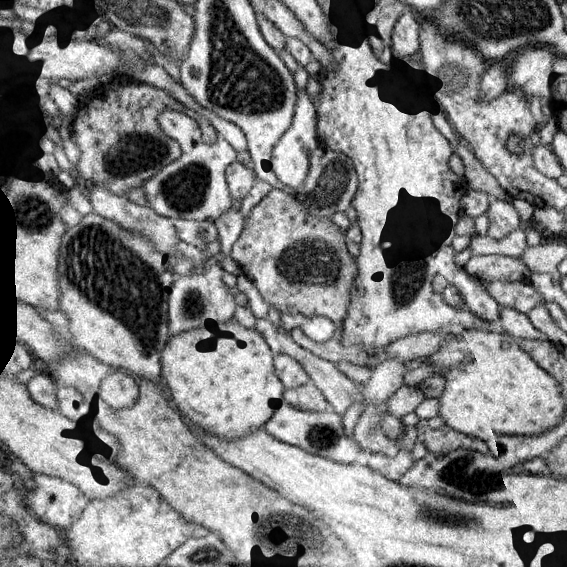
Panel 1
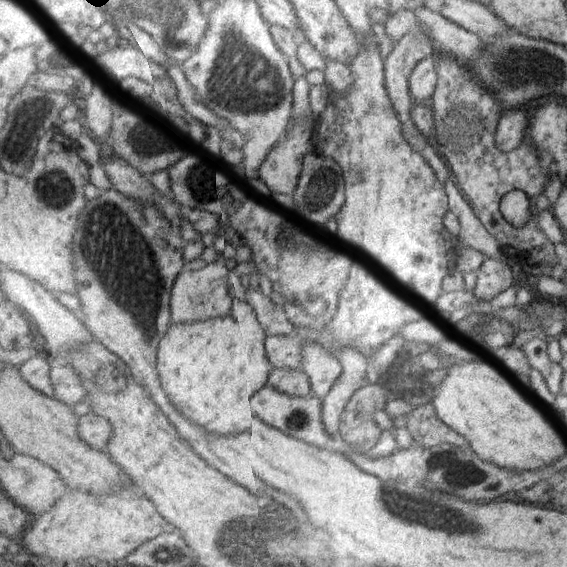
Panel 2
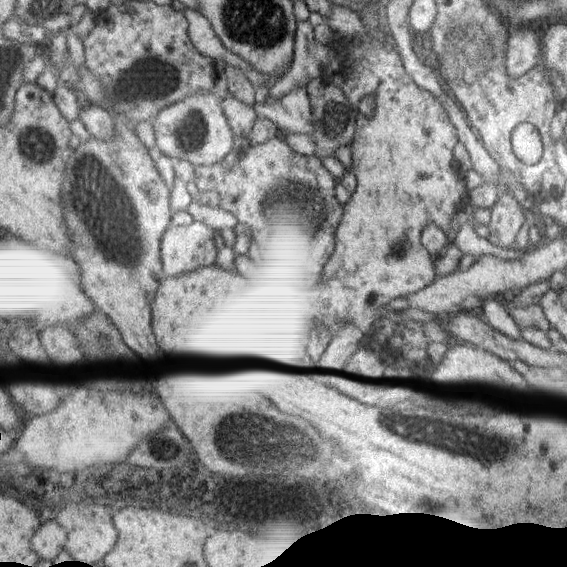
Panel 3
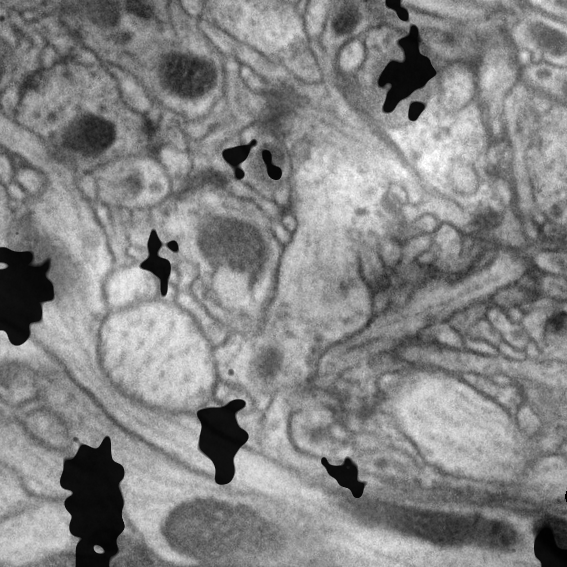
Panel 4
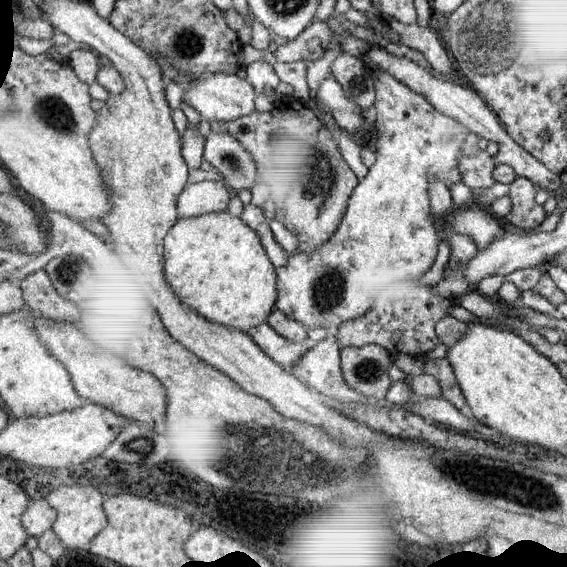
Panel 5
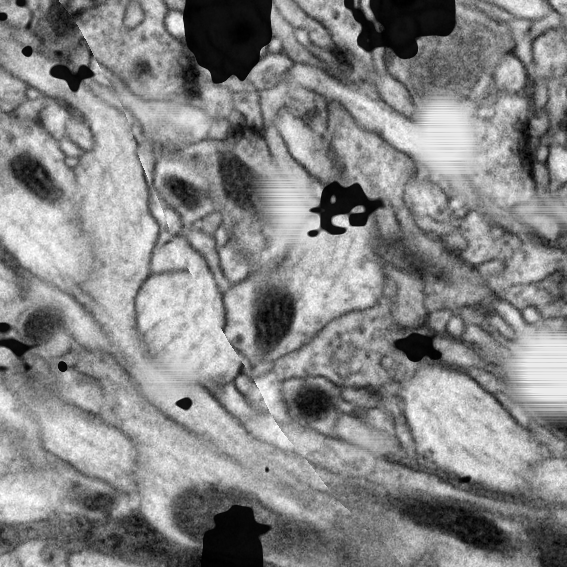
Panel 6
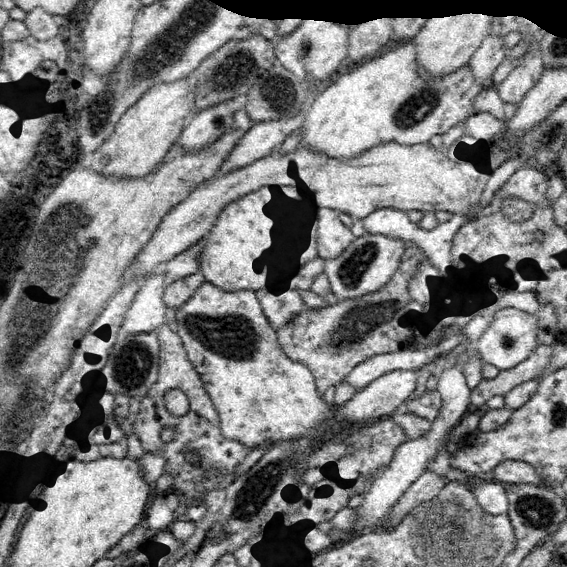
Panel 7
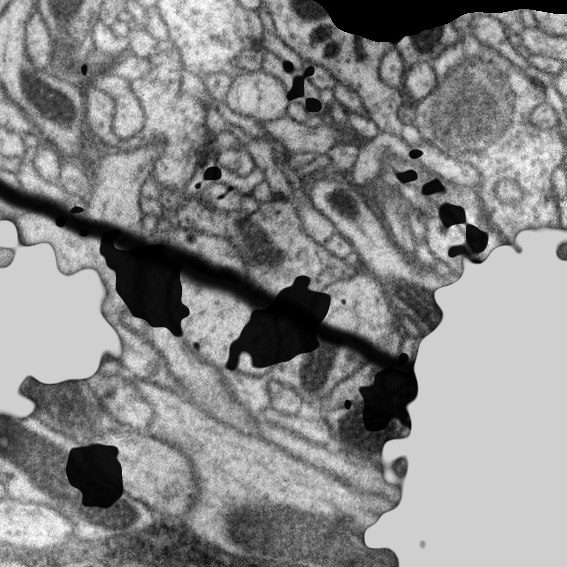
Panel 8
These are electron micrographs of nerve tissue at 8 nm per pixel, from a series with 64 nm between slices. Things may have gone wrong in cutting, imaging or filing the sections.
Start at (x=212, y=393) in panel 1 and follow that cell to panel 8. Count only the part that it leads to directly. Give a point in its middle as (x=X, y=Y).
(x=226, y=309)

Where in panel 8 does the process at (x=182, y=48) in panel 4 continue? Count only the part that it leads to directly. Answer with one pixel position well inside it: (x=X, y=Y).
(x=259, y=95)

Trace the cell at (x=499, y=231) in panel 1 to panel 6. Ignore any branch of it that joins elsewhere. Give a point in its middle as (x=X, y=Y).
(x=480, y=248)

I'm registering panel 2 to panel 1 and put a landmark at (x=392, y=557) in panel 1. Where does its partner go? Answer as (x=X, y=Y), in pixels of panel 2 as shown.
(x=356, y=548)

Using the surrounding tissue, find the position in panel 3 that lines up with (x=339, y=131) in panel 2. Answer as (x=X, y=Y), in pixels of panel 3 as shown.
(x=345, y=68)

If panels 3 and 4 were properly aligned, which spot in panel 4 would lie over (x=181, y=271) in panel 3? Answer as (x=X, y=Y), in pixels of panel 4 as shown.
(x=124, y=309)

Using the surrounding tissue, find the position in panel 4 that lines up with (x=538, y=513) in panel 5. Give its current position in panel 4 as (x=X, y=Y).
(x=505, y=555)

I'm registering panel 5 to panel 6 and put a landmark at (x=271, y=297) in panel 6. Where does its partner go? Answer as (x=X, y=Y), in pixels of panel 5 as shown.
(x=323, y=267)

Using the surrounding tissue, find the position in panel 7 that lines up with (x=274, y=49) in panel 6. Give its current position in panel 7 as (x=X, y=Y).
(x=487, y=371)

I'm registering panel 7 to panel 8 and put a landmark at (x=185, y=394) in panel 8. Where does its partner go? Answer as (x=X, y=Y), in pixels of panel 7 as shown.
(x=200, y=192)

